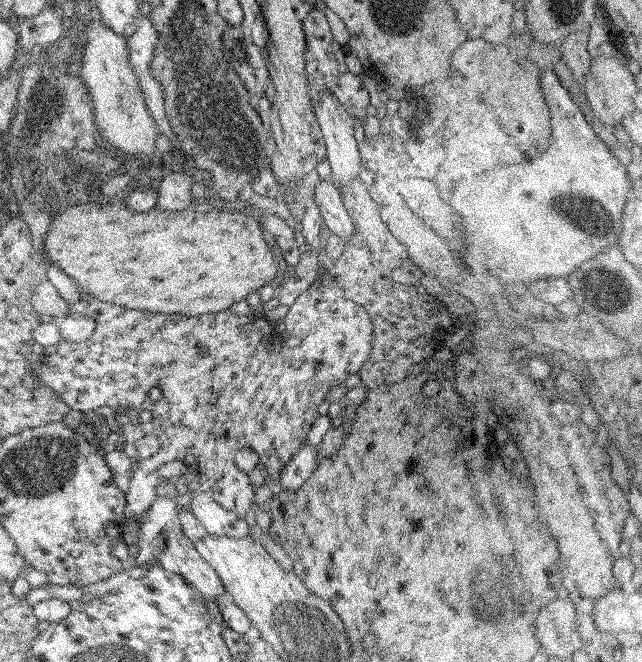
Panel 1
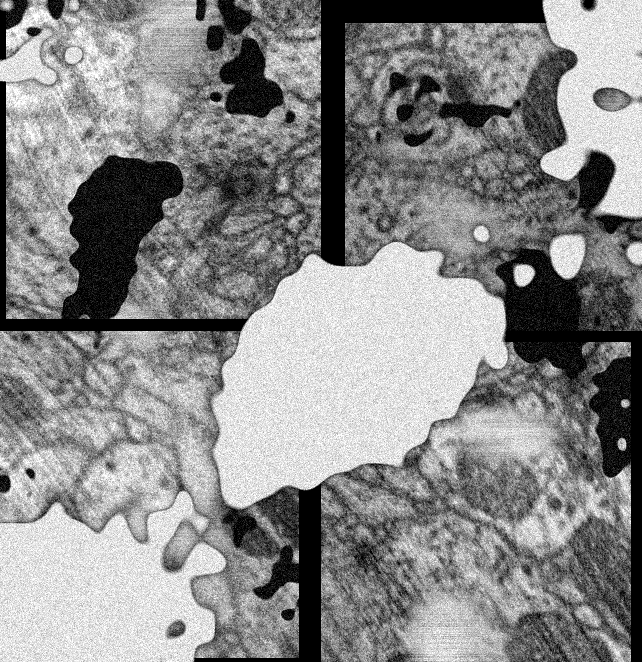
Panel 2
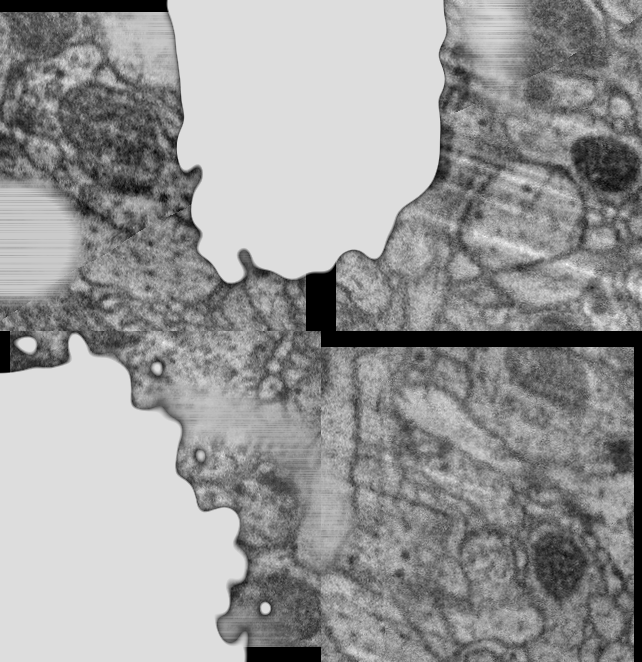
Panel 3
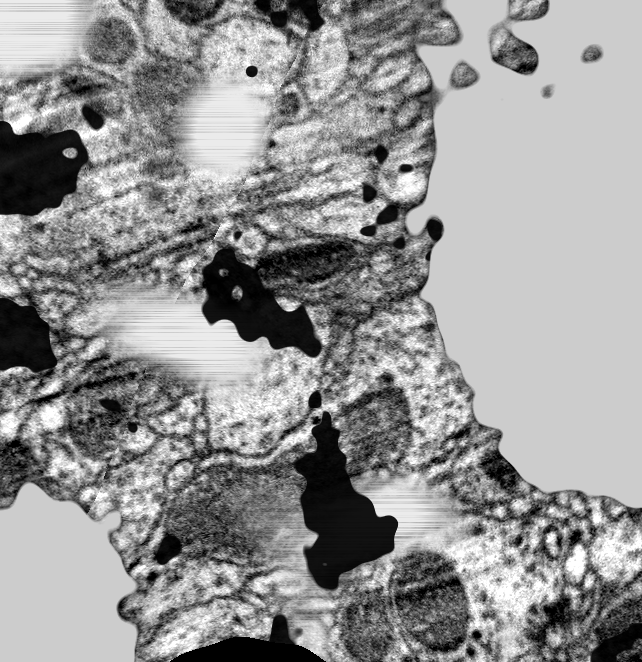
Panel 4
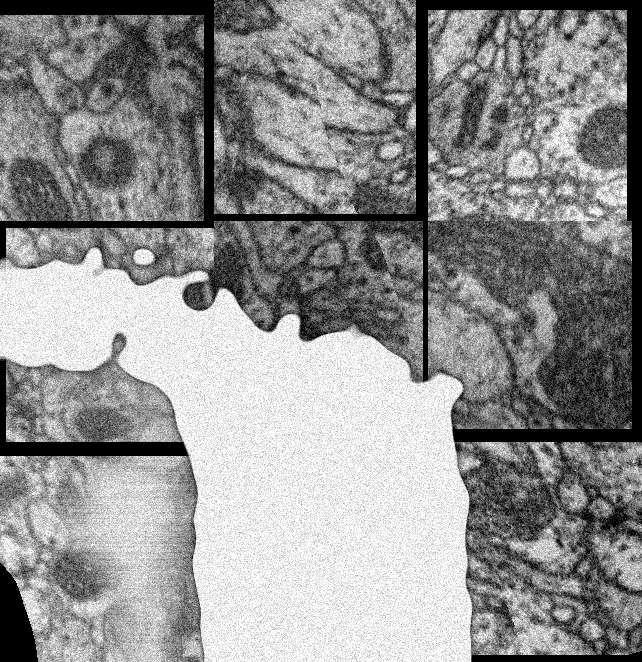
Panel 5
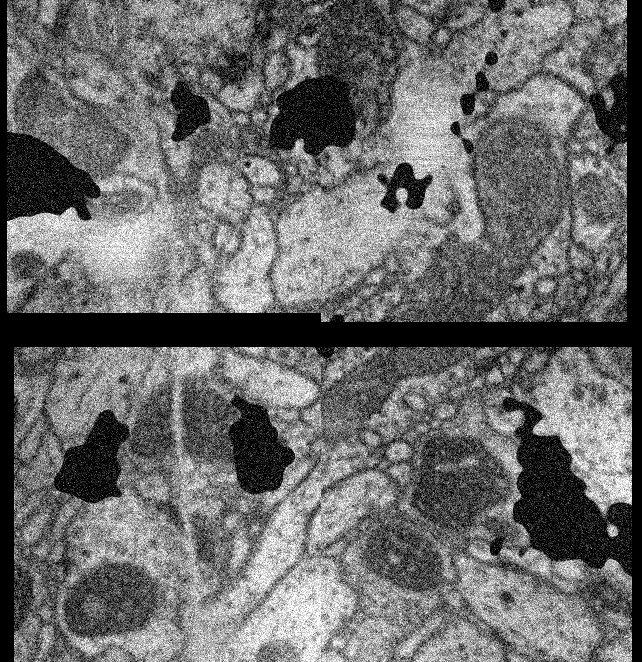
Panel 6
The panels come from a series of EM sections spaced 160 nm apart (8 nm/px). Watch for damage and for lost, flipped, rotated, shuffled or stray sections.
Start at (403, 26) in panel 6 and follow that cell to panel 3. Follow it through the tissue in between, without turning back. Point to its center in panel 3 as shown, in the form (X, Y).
(43, 153)

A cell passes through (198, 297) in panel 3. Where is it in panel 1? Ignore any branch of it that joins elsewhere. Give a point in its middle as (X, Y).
(209, 263)

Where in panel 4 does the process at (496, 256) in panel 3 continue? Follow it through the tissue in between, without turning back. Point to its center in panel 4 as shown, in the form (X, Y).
(247, 61)

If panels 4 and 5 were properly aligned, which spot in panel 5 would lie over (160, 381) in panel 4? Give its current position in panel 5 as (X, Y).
(503, 464)

